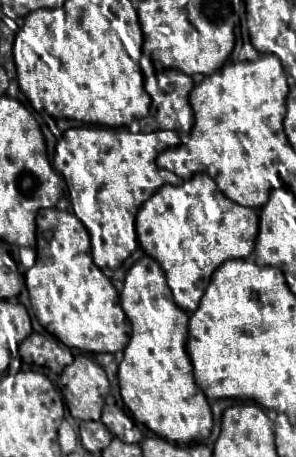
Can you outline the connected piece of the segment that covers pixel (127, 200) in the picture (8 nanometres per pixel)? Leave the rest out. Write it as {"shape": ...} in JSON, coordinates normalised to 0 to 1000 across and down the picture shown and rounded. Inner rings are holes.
{"shape":[[[233,280],[199,306],[179,344],[182,370],[220,389],[233,411],[233,435],[243,460],[287,490],[307,516],[307,560],[334,586],[402,586],[416,569],[429,569],[463,543],[463,508],[456,508],[456,473],[490,438],[503,438],[551,403],[611,403],[571,372],[544,372],[524,359],[524,346],[551,328],[605,315],[551,315],[530,302],[530,289],[453,293],[429,280]]]}

